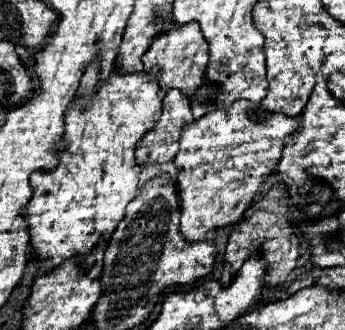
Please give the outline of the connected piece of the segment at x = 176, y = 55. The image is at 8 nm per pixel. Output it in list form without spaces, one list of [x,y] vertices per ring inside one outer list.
[[[155,16],[155,24],[159,24],[163,28],[163,32],[159,32],[159,36],[153,40],[149,50],[145,52],[143,66],[145,66],[145,70],[149,70],[153,66],[161,68],[159,86],[163,92],[177,88],[185,96],[191,98],[195,94],[195,90],[203,84],[203,76],[205,76],[205,68],[207,68],[207,60],[209,60],[209,44],[203,40],[203,34],[201,34],[197,22],[179,26],[171,18]]]

